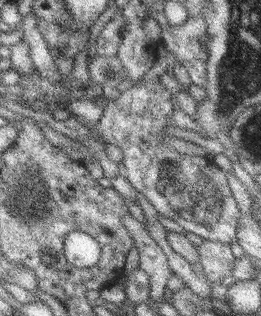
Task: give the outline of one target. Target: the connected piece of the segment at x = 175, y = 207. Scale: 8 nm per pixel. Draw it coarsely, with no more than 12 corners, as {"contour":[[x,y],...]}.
{"contour":[[150,72],[103,105],[92,139],[116,144],[156,213],[234,243],[238,208],[213,161],[160,140],[173,108]]}

